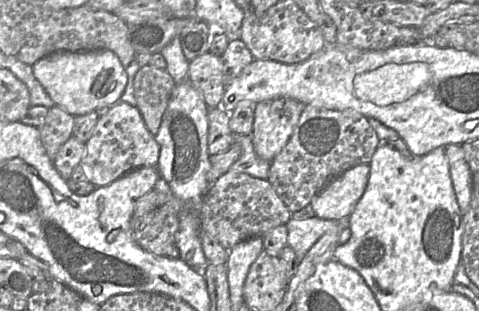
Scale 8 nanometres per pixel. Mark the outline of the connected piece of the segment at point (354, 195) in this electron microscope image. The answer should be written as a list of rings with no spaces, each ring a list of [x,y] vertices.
[[[369,164],[354,166],[329,182],[311,201],[315,216],[325,220],[347,220],[363,196]]]

